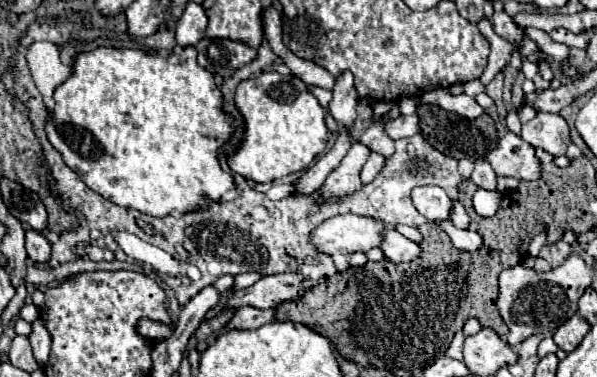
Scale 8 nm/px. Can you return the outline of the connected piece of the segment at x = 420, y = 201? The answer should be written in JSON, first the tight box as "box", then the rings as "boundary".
{"box":[411,185,453,223],"boundary":[[[431,185],[429,187],[415,187],[411,197],[413,197],[413,205],[417,207],[417,211],[423,217],[427,217],[427,221],[439,223],[439,221],[449,219],[453,201],[445,189],[431,187]]]}

